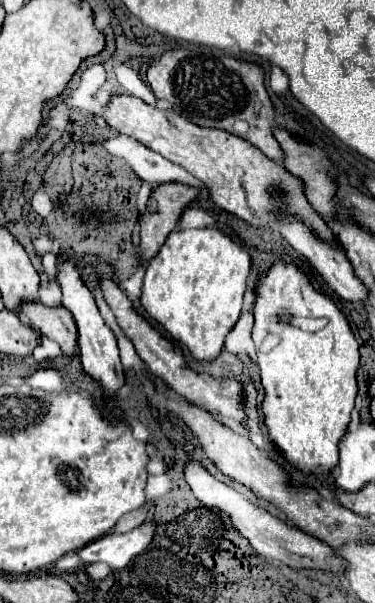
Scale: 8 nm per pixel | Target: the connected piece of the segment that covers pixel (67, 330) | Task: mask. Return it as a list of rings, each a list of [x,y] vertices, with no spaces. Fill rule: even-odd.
[[[25,303],[21,307],[21,317],[31,323],[35,329],[39,329],[41,337],[47,337],[55,341],[63,355],[69,359],[77,357],[77,329],[75,319],[71,313],[67,313],[65,307],[45,307],[41,303]]]

